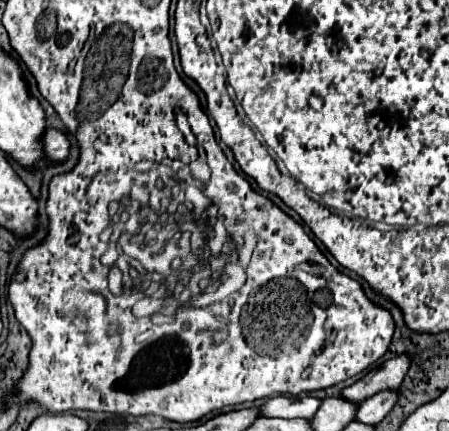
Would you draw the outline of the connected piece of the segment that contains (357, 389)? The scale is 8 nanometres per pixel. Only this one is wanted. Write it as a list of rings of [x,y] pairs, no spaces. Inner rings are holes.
[[[406,355],[392,357],[386,363],[380,363],[378,367],[370,369],[362,379],[352,383],[350,387],[342,389],[340,395],[346,401],[362,403],[364,399],[370,399],[372,395],[376,395],[378,391],[386,391],[386,389],[394,391],[402,385],[402,379],[408,367],[410,367],[410,359],[406,359]]]

